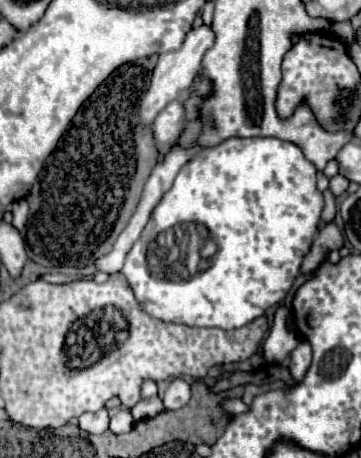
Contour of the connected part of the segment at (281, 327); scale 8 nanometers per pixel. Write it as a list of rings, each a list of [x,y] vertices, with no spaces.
[[[280,307],[274,315],[274,327],[268,335],[268,339],[262,345],[264,351],[264,359],[268,363],[284,363],[286,357],[294,351],[294,347],[298,345],[300,337],[296,331],[288,331],[286,327],[286,319],[288,319],[290,309]]]

